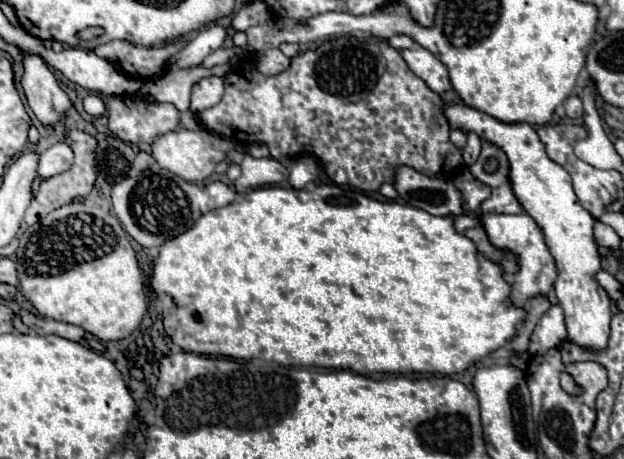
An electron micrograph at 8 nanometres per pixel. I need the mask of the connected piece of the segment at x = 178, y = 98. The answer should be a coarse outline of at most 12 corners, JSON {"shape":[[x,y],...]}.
{"shape":[[229,65],[193,67],[147,81],[139,91],[151,101],[189,111],[191,87],[207,75],[225,77]]}

